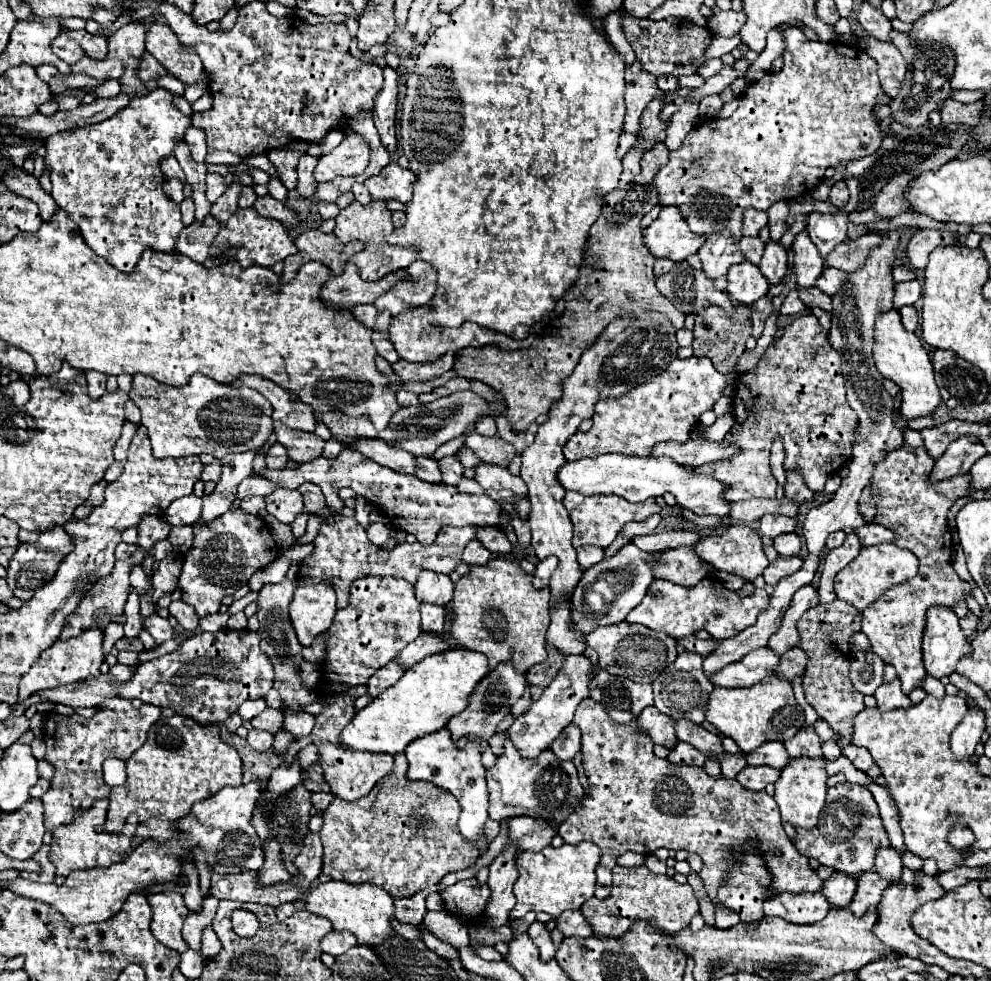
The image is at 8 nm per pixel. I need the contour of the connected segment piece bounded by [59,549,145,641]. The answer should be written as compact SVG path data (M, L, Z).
M137 549L137 555L133 555L133 559L127 559L127 561L115 561L115 567L113 571L99 579L87 593L85 597L81 599L79 607L73 611L73 615L69 615L65 627L61 629L61 635L59 635L59 641L63 639L69 639L73 635L79 635L81 631L87 631L91 627L99 627L99 629L105 629L113 617L119 617L123 615L123 607L125 607L125 601L127 601L127 595L129 595L129 567L133 563L141 563L141 559L145 557L143 549Z

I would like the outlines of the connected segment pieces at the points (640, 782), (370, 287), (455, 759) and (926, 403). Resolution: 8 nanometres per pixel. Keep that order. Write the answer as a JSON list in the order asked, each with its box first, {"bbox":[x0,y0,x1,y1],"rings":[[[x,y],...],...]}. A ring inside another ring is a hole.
[{"bbox":[559,699,821,929],"rings":[[[583,699],[575,711],[573,725],[581,729],[583,741],[581,741],[581,753],[583,753],[583,767],[585,775],[589,779],[589,795],[583,797],[579,803],[577,811],[569,815],[567,821],[561,823],[559,835],[565,839],[565,843],[581,843],[581,841],[593,841],[601,849],[601,859],[595,869],[597,875],[597,887],[595,895],[597,897],[607,897],[611,891],[611,883],[607,885],[607,875],[611,877],[611,869],[615,859],[625,853],[625,851],[635,851],[641,855],[651,855],[655,849],[665,847],[665,849],[685,849],[689,853],[697,853],[703,859],[703,869],[701,869],[701,879],[707,889],[707,895],[715,903],[715,927],[719,929],[729,929],[737,925],[741,919],[737,913],[727,909],[725,905],[717,903],[717,891],[725,883],[725,877],[729,875],[731,867],[735,865],[735,859],[743,855],[745,849],[757,849],[757,853],[763,857],[771,885],[769,889],[773,893],[805,893],[805,891],[821,891],[821,879],[817,873],[809,867],[809,859],[801,855],[791,839],[785,835],[779,807],[771,795],[765,791],[753,793],[745,789],[737,779],[725,779],[721,777],[709,777],[705,767],[695,767],[695,765],[677,765],[671,763],[669,759],[659,759],[653,753],[653,741],[647,735],[637,735],[631,729],[631,723],[615,723],[605,707],[593,699]]]},{"bbox":[321,263,409,309],"rings":[[[349,263],[341,275],[329,277],[329,281],[321,287],[321,301],[335,309],[351,309],[359,303],[373,303],[373,299],[389,291],[399,279],[409,279],[409,275],[405,271],[395,271],[379,281],[367,283],[359,277],[357,267]]]},{"bbox":[405,729,489,855],"rings":[[[441,729],[441,731],[429,733],[421,739],[415,739],[413,743],[409,743],[405,749],[405,757],[409,761],[407,779],[431,781],[455,795],[455,799],[459,801],[459,805],[463,809],[463,813],[459,817],[461,835],[471,845],[475,845],[481,851],[481,855],[487,853],[489,843],[487,843],[487,835],[485,835],[485,823],[489,819],[489,813],[487,813],[489,791],[487,791],[487,781],[485,781],[485,767],[481,763],[481,751],[473,743],[467,743],[465,749],[455,747],[449,731]]]},{"bbox":[873,309,943,423],"rings":[[[891,309],[877,319],[873,357],[875,357],[875,365],[881,371],[881,375],[899,383],[899,387],[903,391],[903,403],[899,409],[899,417],[905,423],[909,423],[917,417],[927,417],[929,413],[935,413],[935,409],[939,405],[943,405],[939,387],[935,383],[935,371],[931,365],[931,357],[925,351],[921,339],[903,327],[897,309]]]}]

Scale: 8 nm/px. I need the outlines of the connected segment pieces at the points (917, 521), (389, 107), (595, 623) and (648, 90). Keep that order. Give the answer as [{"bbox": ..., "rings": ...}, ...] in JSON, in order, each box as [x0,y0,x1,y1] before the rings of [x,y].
[{"bbox":[861,445,971,695],"rings":[[[903,445],[889,453],[883,463],[875,467],[871,483],[861,493],[861,515],[867,523],[879,523],[895,531],[895,545],[909,549],[919,559],[919,573],[889,589],[881,599],[871,603],[861,613],[863,633],[871,643],[871,651],[885,663],[897,669],[897,677],[903,685],[903,693],[909,695],[915,687],[921,687],[927,671],[921,661],[921,635],[925,627],[925,613],[931,605],[953,607],[955,601],[971,593],[969,583],[961,581],[951,567],[951,533],[947,527],[947,511],[955,499],[965,497],[971,485],[969,475],[955,475],[937,483],[927,483],[927,475],[933,469],[933,459],[923,447]]]},{"bbox":[373,69,399,151],"rings":[[[383,69],[385,81],[381,91],[377,93],[375,107],[373,107],[373,121],[381,135],[381,143],[387,151],[395,151],[397,137],[395,137],[395,111],[397,111],[397,93],[399,93],[399,79],[395,69]]]},{"bbox":[573,541,659,635],"rings":[[[629,541],[613,557],[603,559],[601,563],[585,569],[577,589],[573,591],[573,623],[583,635],[601,625],[613,625],[625,621],[627,613],[641,603],[649,585],[655,579],[653,567],[659,561],[653,555],[655,553],[641,551],[633,541]]]},{"bbox":[623,59,665,133],"rings":[[[637,59],[627,67],[625,81],[627,115],[623,123],[623,133],[637,133],[641,129],[641,113],[647,107],[647,103],[651,103],[653,99],[661,99],[665,93],[657,87],[657,77],[647,73]]]}]

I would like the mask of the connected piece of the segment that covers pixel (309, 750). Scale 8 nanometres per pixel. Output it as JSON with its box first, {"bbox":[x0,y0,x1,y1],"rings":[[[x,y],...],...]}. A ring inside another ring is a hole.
{"bbox":[301,743,319,771],"rings":[[[313,743],[301,749],[301,767],[303,767],[303,771],[307,771],[309,765],[313,765],[317,761],[319,761],[319,749]]]}

